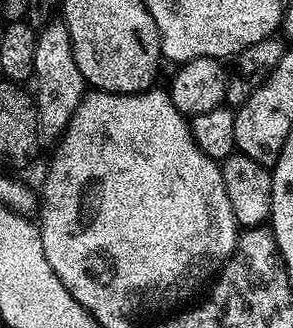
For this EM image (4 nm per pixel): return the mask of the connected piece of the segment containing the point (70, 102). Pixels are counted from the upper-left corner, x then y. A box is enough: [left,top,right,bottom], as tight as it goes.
[34,20,86,144]

